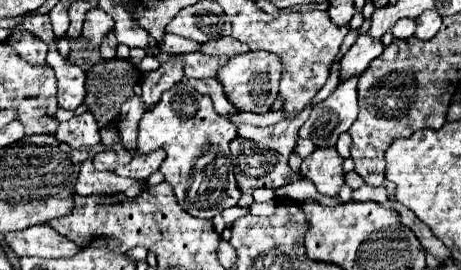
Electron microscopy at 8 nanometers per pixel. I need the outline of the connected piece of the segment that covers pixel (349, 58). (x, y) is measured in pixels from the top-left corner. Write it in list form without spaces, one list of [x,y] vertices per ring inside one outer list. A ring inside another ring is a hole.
[[[368,31],[362,33],[340,61],[340,79],[348,79],[352,75],[364,73],[368,63],[376,59],[382,51],[384,51],[384,45],[380,39],[372,39]]]

